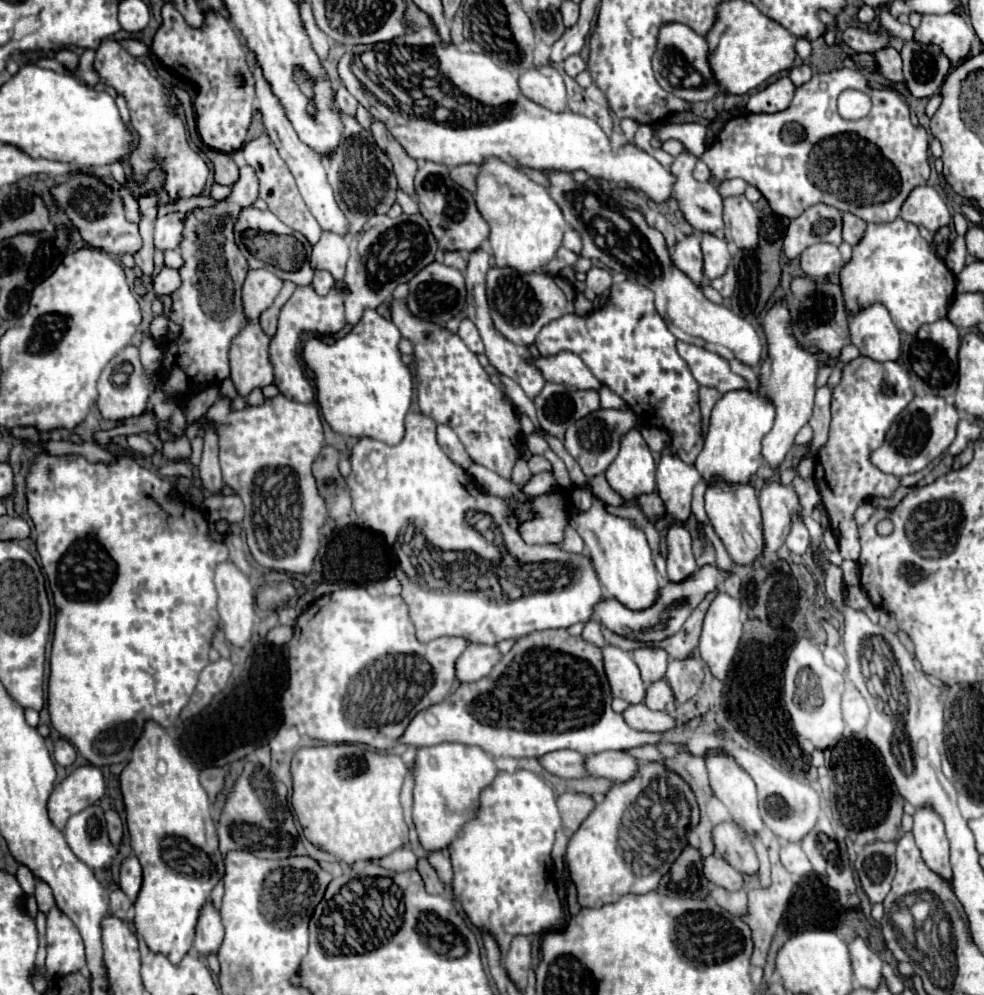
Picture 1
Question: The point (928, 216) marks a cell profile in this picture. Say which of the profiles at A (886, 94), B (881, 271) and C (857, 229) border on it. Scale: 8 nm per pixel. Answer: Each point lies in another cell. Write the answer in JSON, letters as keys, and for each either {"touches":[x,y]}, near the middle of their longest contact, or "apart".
{"A":{"touches":[907,197]},"B":{"touches":[908,221]},"C":"apart"}

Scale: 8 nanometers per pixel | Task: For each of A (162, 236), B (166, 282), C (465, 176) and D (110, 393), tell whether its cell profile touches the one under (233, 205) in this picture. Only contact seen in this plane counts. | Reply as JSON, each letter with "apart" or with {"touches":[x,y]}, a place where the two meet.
{"A":{"touches":[181,231]},"B":{"touches":[180,280]},"C":"apart","D":{"touches":[148,393]}}

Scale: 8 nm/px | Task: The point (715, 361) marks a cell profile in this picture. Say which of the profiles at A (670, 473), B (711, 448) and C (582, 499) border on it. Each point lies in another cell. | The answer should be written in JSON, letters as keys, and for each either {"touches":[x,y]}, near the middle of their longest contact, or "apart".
{"A":"apart","B":{"touches":[737,390]},"C":"apart"}

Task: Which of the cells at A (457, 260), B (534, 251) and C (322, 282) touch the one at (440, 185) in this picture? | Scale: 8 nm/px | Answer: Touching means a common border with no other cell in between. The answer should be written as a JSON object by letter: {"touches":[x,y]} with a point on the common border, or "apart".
{"A":{"touches":[455,249]},"B":{"touches":[482,215]},"C":"apart"}

